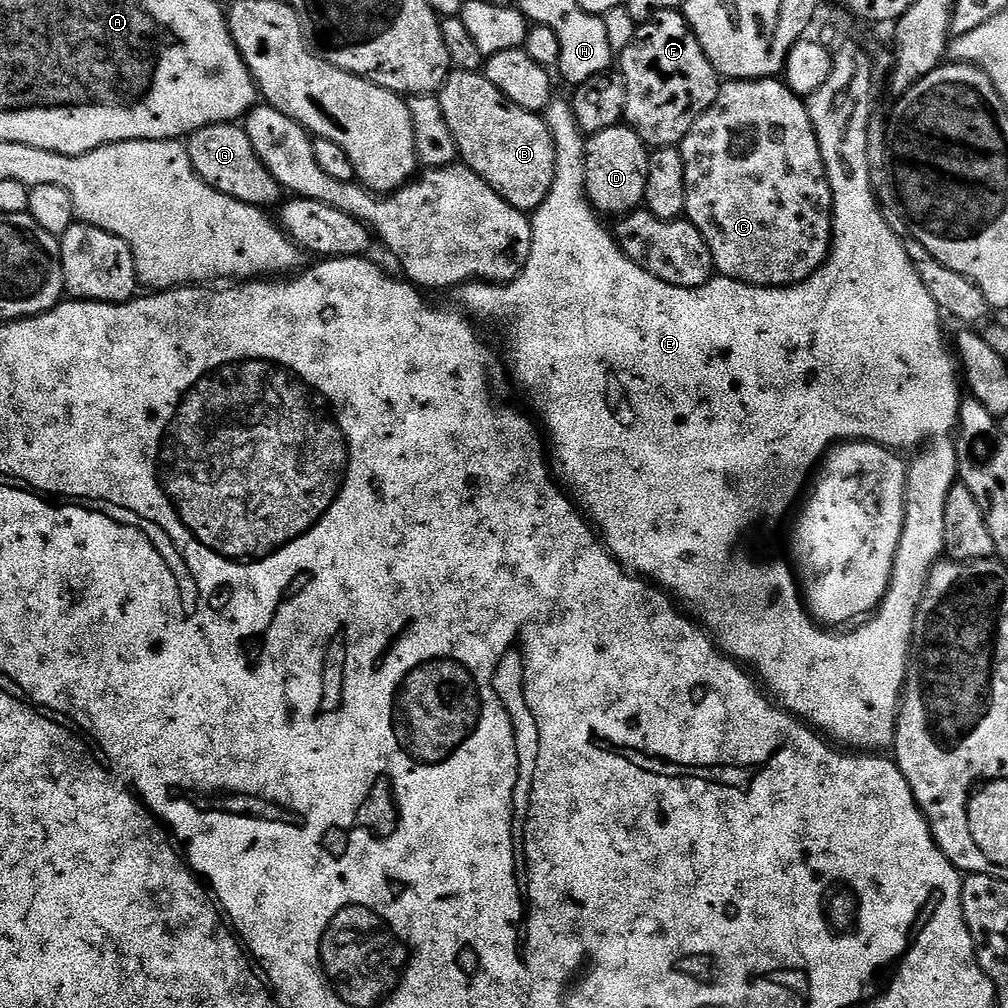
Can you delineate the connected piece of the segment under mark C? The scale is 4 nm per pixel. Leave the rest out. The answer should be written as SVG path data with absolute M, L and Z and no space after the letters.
M783 79L728 80L721 87L716 101L696 119L678 147L682 154L682 166L686 166L684 216L696 227L698 234L706 238L706 246L710 246L713 269L719 275L741 280L743 284L755 284L758 288L787 288L789 284L802 283L820 269L828 256L829 248L832 247L832 191L807 103L793 93Z

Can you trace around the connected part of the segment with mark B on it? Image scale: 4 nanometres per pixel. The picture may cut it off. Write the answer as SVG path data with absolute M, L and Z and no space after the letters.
M453 71L444 81L438 93L442 114L446 114L446 122L450 125L450 134L454 134L454 142L460 151L459 159L478 178L488 183L498 195L519 212L529 214L535 212L538 206L550 194L556 175L556 151L554 138L548 129L547 119L543 115L522 110L522 106L514 106L480 72Z

